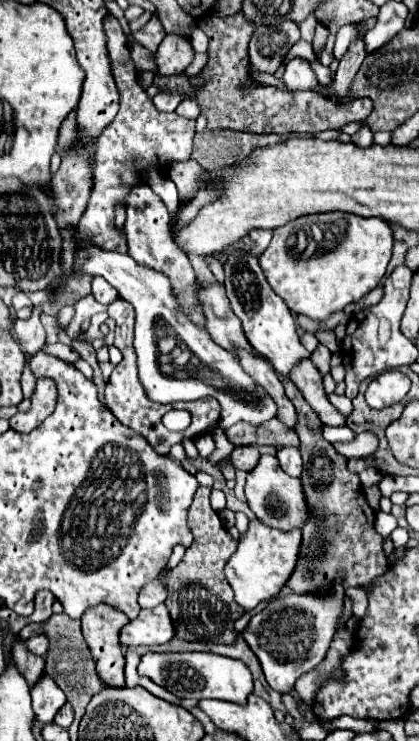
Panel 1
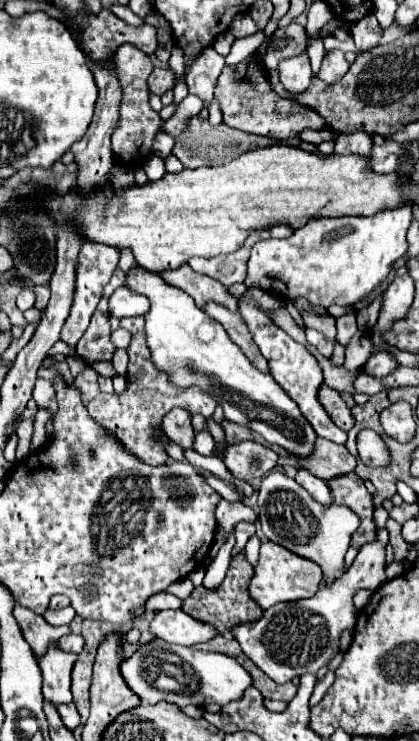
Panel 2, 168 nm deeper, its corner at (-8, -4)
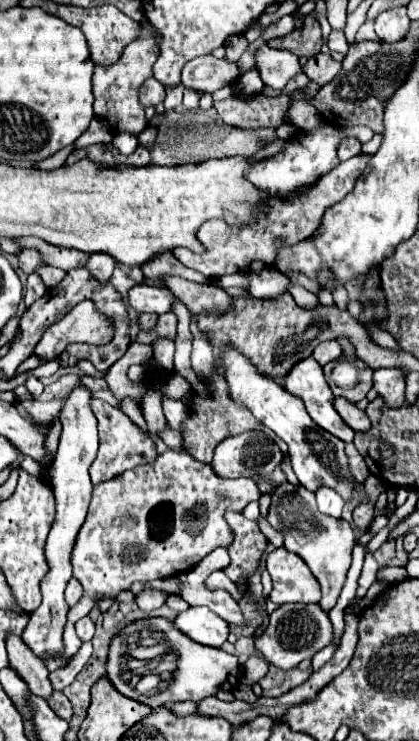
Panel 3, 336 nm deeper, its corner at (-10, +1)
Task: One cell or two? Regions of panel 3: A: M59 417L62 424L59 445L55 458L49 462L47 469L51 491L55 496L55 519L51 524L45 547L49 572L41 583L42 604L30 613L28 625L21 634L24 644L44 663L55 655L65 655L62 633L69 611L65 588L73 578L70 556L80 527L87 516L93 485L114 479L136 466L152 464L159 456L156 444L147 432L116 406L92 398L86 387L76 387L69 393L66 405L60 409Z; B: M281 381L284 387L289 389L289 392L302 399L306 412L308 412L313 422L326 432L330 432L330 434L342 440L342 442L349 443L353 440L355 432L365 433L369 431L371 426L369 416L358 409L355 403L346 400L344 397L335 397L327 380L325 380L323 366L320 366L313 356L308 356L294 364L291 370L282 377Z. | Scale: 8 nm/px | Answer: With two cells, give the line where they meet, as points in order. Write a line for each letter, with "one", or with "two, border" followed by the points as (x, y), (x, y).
A: two, border (91, 397), (89, 407), (96, 420), (98, 437), (98, 448), (88, 468), (93, 484)
B: two, border (334, 396), (332, 405), (335, 411), (355, 431)

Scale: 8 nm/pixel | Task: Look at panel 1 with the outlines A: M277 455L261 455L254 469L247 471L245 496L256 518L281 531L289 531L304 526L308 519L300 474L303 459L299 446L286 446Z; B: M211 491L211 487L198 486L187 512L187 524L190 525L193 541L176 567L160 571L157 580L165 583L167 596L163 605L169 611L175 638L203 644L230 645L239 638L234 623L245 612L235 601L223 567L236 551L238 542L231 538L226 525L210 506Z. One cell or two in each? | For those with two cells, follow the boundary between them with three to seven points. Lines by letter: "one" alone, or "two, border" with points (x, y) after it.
A: two, border (276, 455), (279, 466), (292, 476), (298, 478)
B: one

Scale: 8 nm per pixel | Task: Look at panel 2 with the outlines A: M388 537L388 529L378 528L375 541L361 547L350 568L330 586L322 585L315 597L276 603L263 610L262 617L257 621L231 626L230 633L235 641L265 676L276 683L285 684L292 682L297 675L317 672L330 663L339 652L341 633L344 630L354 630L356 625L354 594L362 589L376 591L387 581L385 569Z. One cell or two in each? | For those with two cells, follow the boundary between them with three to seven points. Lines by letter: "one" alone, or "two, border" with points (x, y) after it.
A: one

